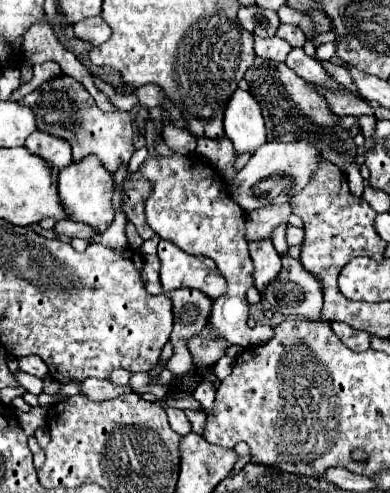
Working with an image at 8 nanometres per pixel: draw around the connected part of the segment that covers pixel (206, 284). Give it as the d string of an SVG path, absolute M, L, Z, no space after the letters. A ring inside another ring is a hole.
M167 240L159 242L157 256L161 260L161 284L165 292L197 288L213 300L225 294L225 278L211 258L191 256Z

